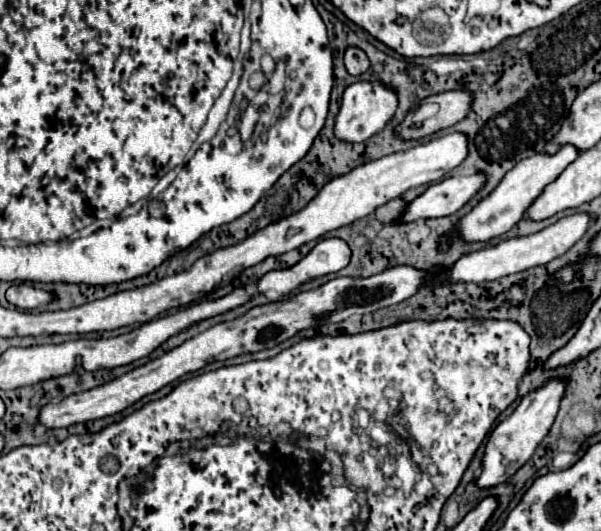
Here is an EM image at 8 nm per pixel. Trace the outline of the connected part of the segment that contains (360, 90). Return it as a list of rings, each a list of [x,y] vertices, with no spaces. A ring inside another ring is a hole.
[[[384,82],[350,84],[342,96],[334,134],[346,142],[364,142],[384,130],[384,126],[394,118],[396,108],[398,108],[398,94],[394,94],[394,90],[390,90],[390,86],[386,86]]]

